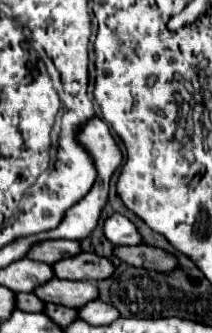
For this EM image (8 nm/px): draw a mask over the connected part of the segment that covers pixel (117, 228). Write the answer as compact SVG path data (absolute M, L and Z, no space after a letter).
M113 214L111 218L107 218L105 236L115 246L131 246L131 244L143 242L137 226L127 216L121 216L121 214Z

